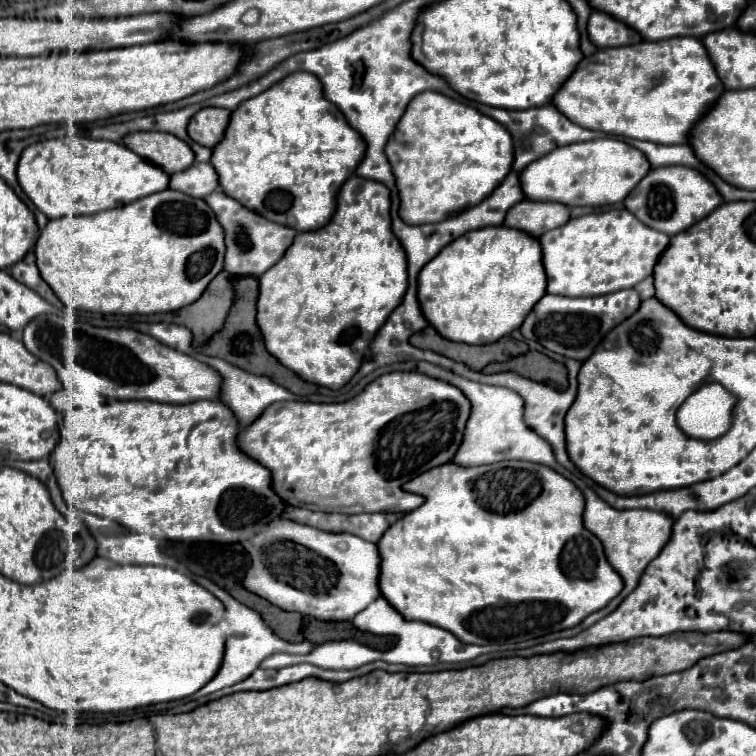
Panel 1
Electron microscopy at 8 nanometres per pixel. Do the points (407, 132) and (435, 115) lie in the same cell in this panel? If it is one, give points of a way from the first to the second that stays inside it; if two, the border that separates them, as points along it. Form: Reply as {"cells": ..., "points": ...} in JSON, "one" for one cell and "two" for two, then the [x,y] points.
{"cells":"one","points":[[416,119]]}

